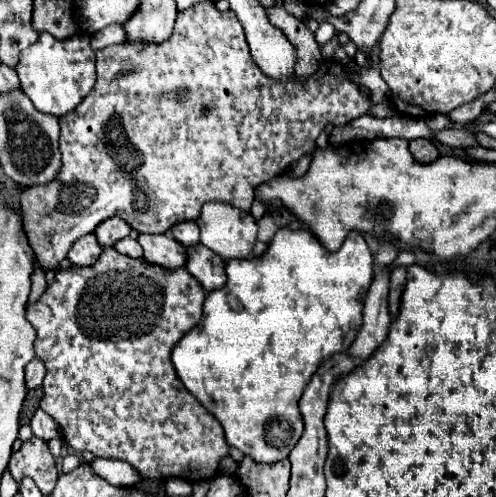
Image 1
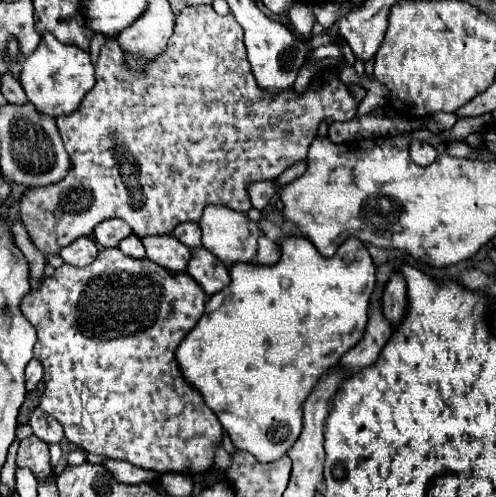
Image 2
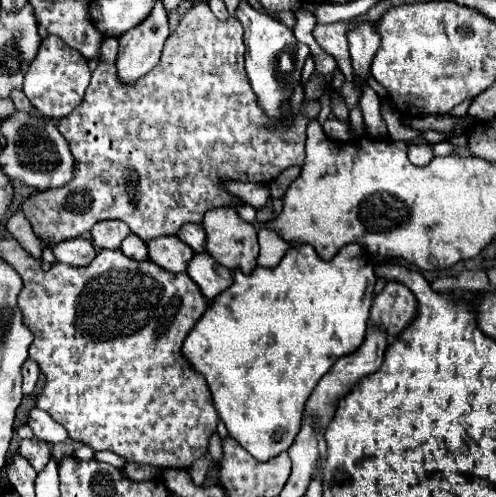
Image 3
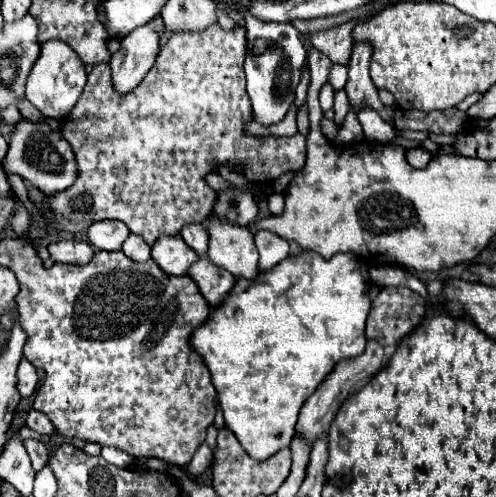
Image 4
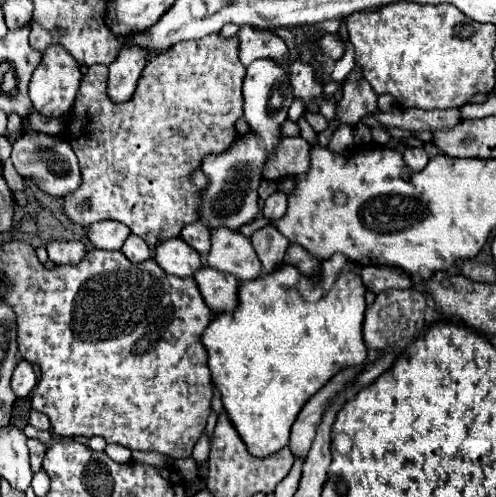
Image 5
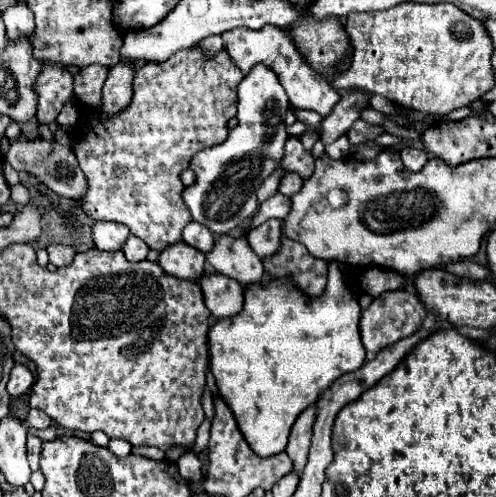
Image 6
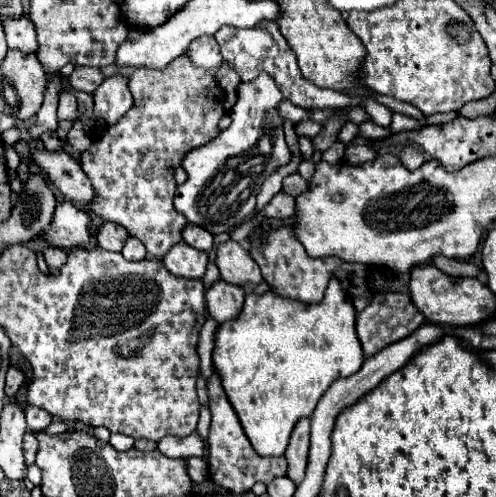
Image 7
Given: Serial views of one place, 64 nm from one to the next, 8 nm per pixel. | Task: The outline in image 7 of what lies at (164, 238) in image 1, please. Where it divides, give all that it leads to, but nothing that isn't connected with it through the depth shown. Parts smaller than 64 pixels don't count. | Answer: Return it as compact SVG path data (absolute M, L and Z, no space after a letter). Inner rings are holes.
M184 242L176 244L164 258L164 266L168 272L182 276L182 278L202 278L208 264L208 254L200 252Z

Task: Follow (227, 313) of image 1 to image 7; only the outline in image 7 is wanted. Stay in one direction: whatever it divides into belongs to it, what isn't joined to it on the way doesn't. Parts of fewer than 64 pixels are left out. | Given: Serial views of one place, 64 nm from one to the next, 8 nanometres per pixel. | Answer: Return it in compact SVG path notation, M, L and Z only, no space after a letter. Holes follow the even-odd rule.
M336 278L330 280L326 296L320 304L300 304L284 300L272 292L262 296L248 294L240 316L232 322L220 324L216 332L216 346L212 362L222 378L224 392L234 406L242 428L254 450L262 456L282 456L286 452L290 434L300 418L310 418L318 400L338 378L352 376L364 362L364 352L356 336L356 312L348 294L342 292Z

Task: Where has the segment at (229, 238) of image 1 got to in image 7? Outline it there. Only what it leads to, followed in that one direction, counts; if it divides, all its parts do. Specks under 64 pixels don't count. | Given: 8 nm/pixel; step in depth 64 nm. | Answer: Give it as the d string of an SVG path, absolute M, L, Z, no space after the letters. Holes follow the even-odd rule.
M226 242L218 248L216 266L220 268L220 278L234 286L256 286L262 282L260 268L250 258L248 250L244 250L236 242Z

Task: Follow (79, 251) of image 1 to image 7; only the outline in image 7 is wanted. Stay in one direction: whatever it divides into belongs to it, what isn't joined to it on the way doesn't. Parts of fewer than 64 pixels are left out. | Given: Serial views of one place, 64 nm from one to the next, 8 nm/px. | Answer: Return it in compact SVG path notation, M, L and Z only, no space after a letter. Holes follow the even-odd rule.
M48 246L44 248L44 260L48 264L48 268L62 268L64 262L66 262L66 252L62 248L54 248L54 246Z

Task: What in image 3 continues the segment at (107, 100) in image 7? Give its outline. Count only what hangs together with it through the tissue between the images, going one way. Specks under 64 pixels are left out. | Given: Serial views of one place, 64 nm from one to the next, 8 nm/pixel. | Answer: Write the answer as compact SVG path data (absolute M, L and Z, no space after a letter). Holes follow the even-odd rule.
M156 4L152 16L140 28L132 28L132 32L120 36L120 52L116 56L120 82L134 84L148 74L158 64L168 34L168 16L162 4Z

